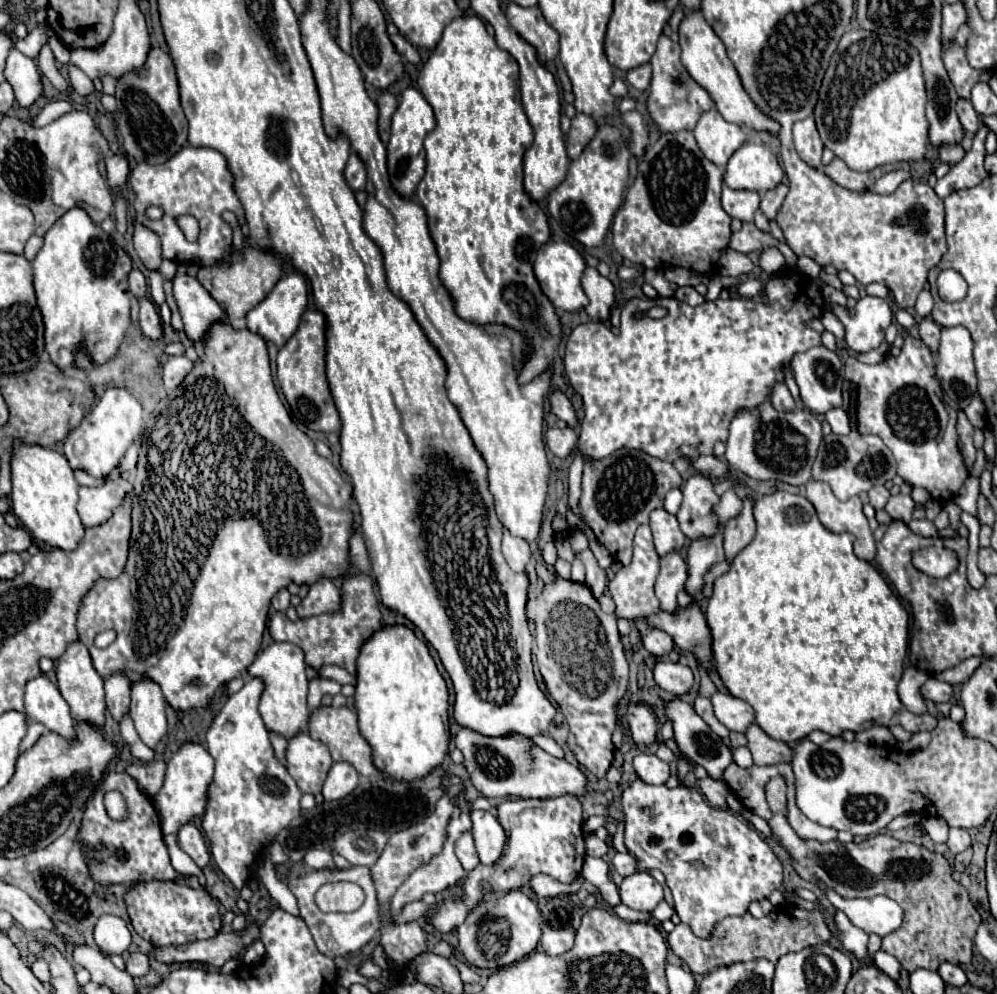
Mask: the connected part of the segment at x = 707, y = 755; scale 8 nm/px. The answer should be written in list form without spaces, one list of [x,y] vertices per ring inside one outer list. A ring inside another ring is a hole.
[[[675,698],[671,702],[665,704],[667,708],[667,716],[671,718],[673,722],[673,730],[675,730],[675,742],[679,746],[679,750],[697,766],[703,766],[709,774],[709,778],[717,780],[717,782],[723,782],[723,772],[729,764],[733,764],[733,754],[731,750],[723,744],[723,740],[705,724],[705,720],[701,716],[697,716],[697,712],[693,710],[691,704],[687,704],[685,700],[681,698]]]

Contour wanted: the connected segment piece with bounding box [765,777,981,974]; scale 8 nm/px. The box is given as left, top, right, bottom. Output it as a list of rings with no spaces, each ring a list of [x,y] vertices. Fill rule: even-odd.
[[[783,777],[771,779],[765,793],[773,818],[769,820],[771,832],[777,842],[789,852],[795,872],[815,884],[823,894],[825,888],[833,888],[841,898],[873,898],[877,894],[889,896],[905,910],[905,920],[900,928],[882,939],[881,950],[895,956],[903,970],[909,974],[917,968],[937,970],[941,962],[971,964],[971,948],[981,916],[971,904],[967,890],[953,880],[949,862],[911,842],[899,842],[887,834],[877,834],[871,846],[801,840],[793,836],[793,828],[787,824],[786,782]]]

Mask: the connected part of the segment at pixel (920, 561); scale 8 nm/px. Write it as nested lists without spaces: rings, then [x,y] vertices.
[[[925,548],[913,554],[913,564],[933,578],[945,578],[957,566],[957,556],[947,548]]]

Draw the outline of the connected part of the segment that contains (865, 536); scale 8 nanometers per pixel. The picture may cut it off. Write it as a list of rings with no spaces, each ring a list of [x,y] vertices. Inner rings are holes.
[[[811,482],[807,486],[807,498],[813,502],[821,524],[835,532],[835,534],[843,534],[843,532],[851,532],[857,540],[855,540],[855,554],[861,560],[871,562],[877,554],[875,548],[875,538],[873,532],[869,528],[869,522],[863,514],[863,504],[859,500],[859,496],[849,498],[847,502],[841,502],[835,498],[835,494],[831,492],[831,488],[825,482]]]

